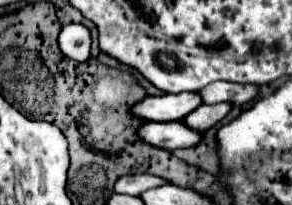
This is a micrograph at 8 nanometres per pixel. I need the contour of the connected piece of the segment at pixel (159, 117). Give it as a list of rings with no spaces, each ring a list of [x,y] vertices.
[[[164,93],[160,97],[144,97],[136,105],[132,105],[130,111],[142,121],[180,121],[198,105],[202,105],[198,93]]]

